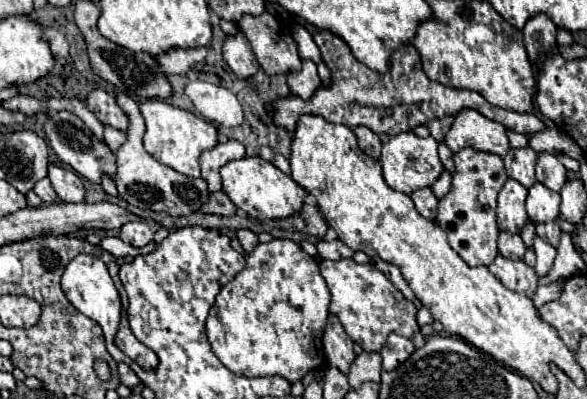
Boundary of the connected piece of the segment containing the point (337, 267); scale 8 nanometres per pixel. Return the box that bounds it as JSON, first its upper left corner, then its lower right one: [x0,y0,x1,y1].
[320,260,420,352]

